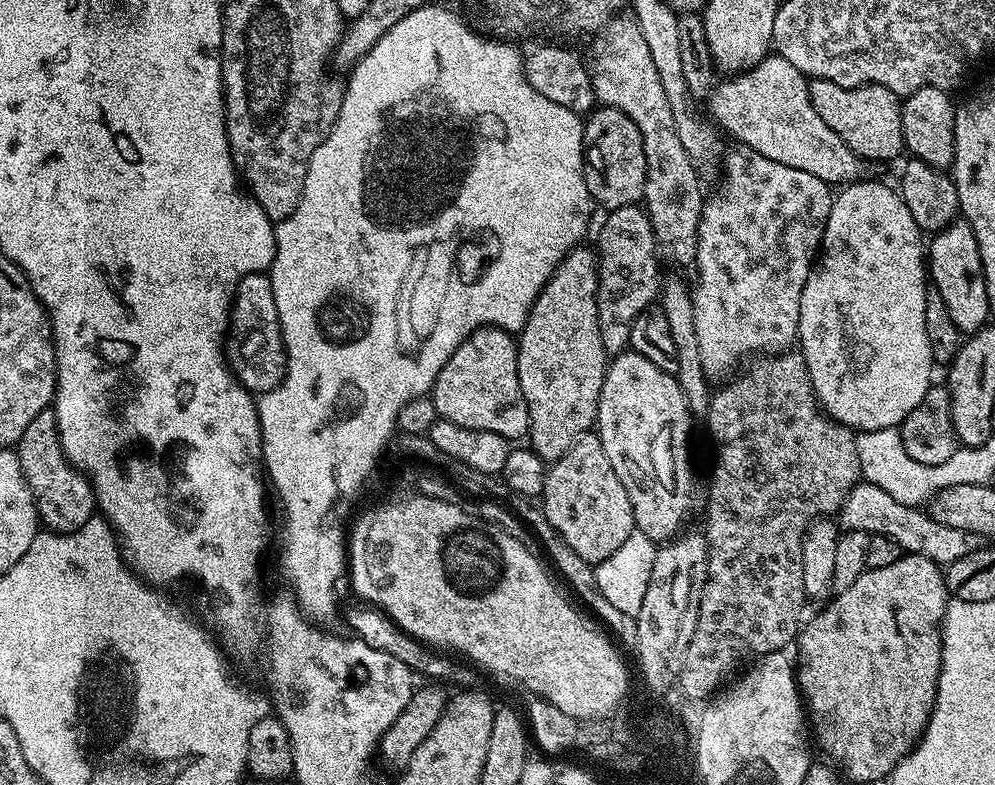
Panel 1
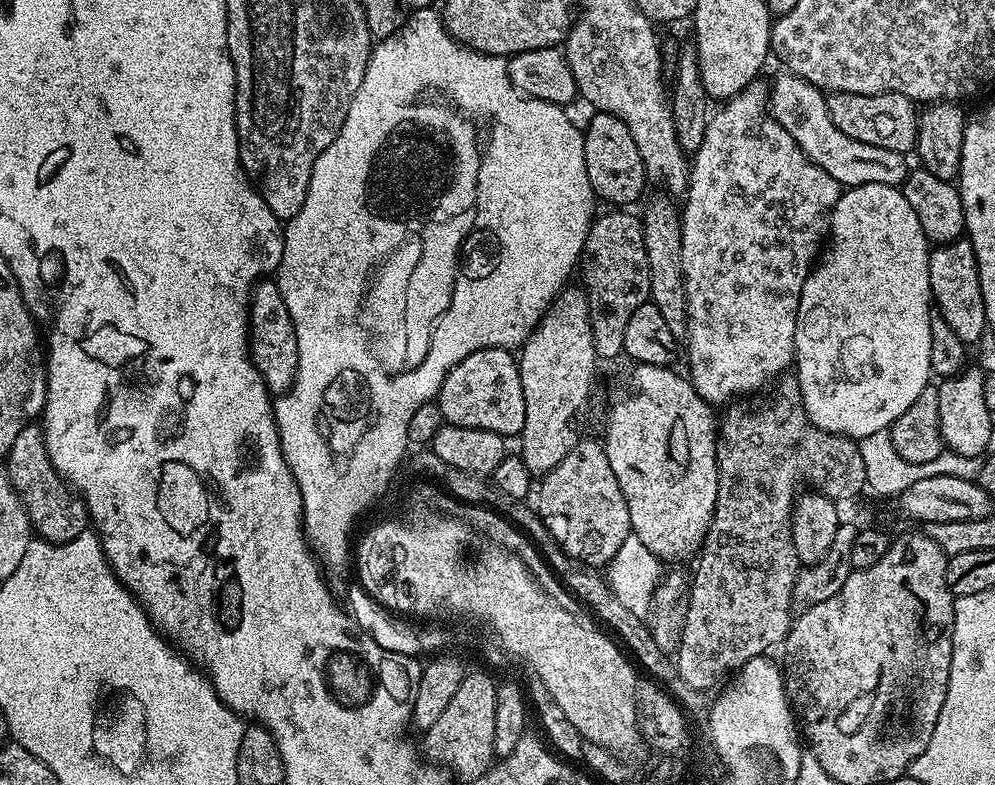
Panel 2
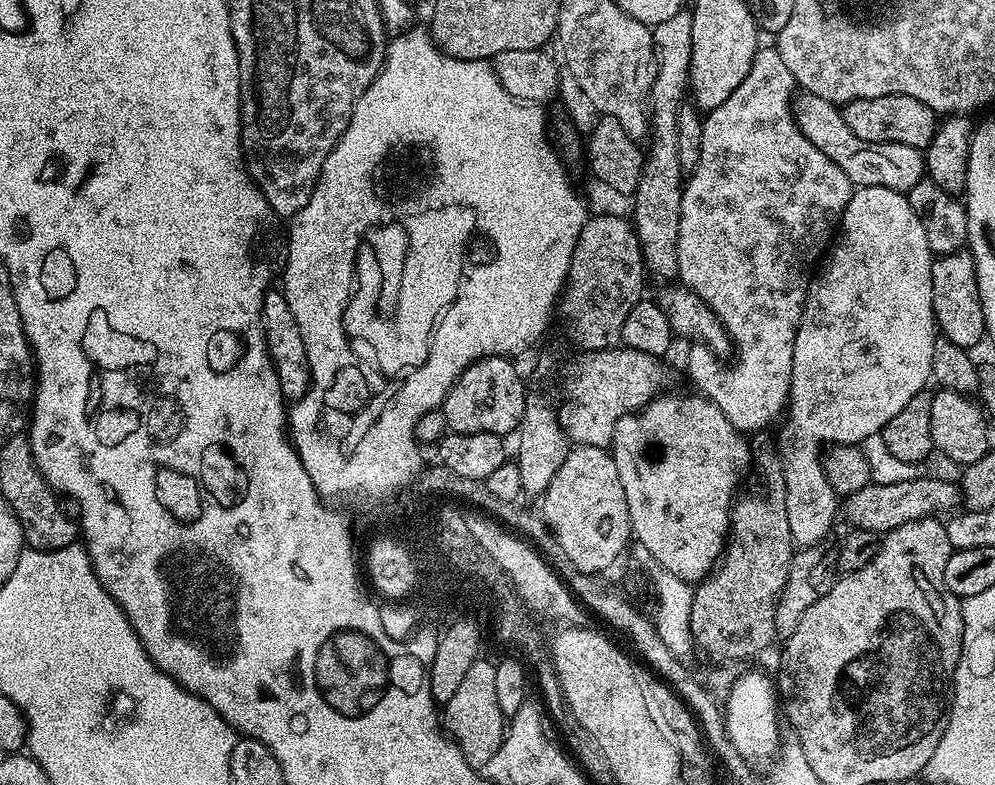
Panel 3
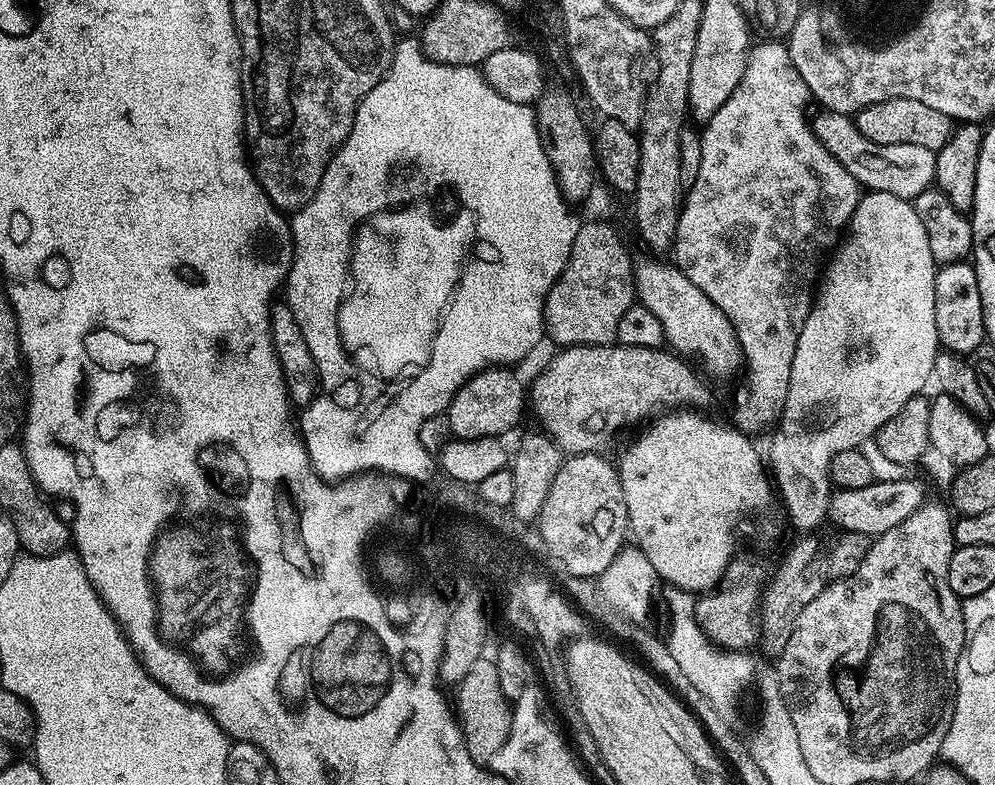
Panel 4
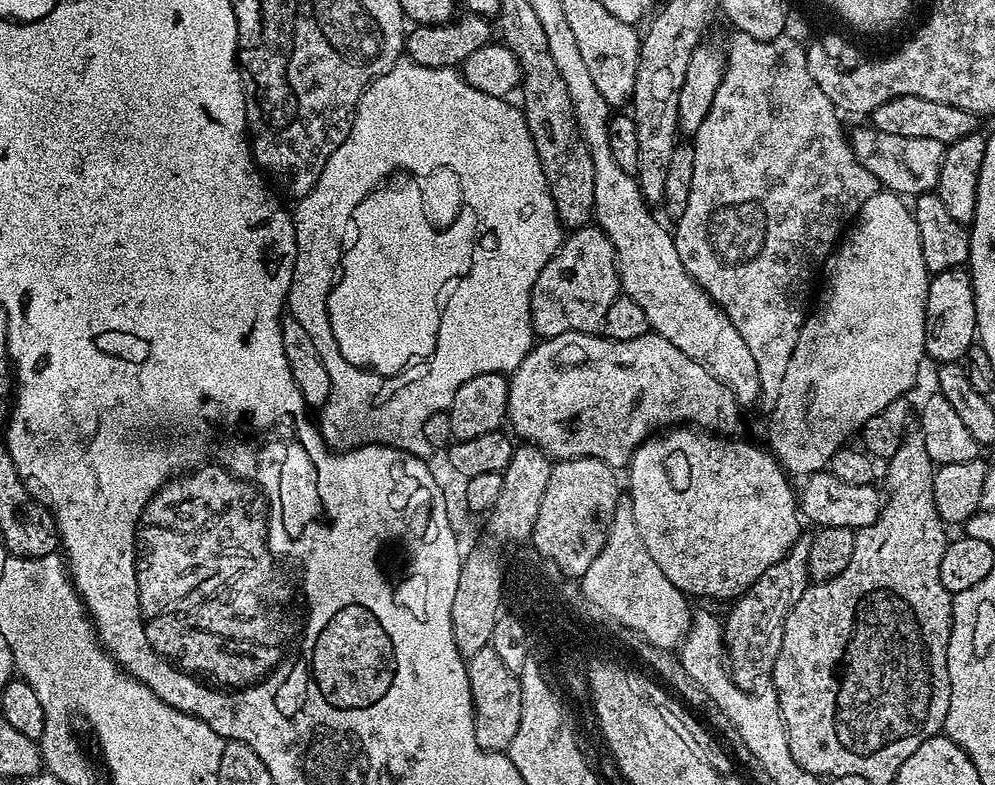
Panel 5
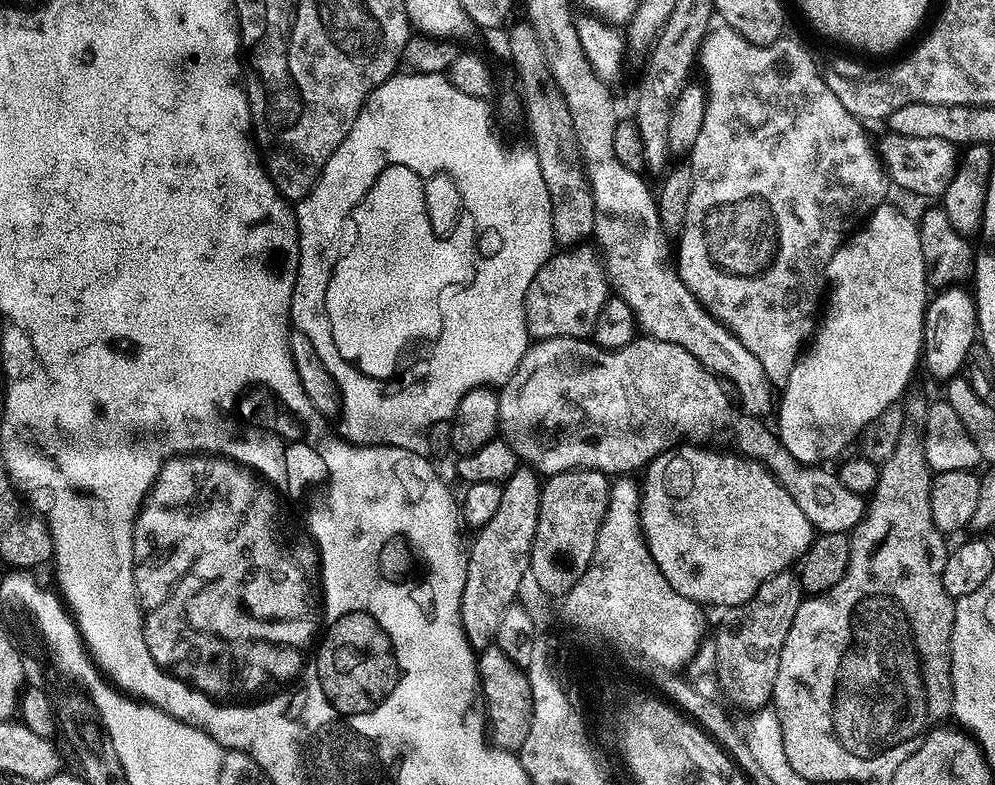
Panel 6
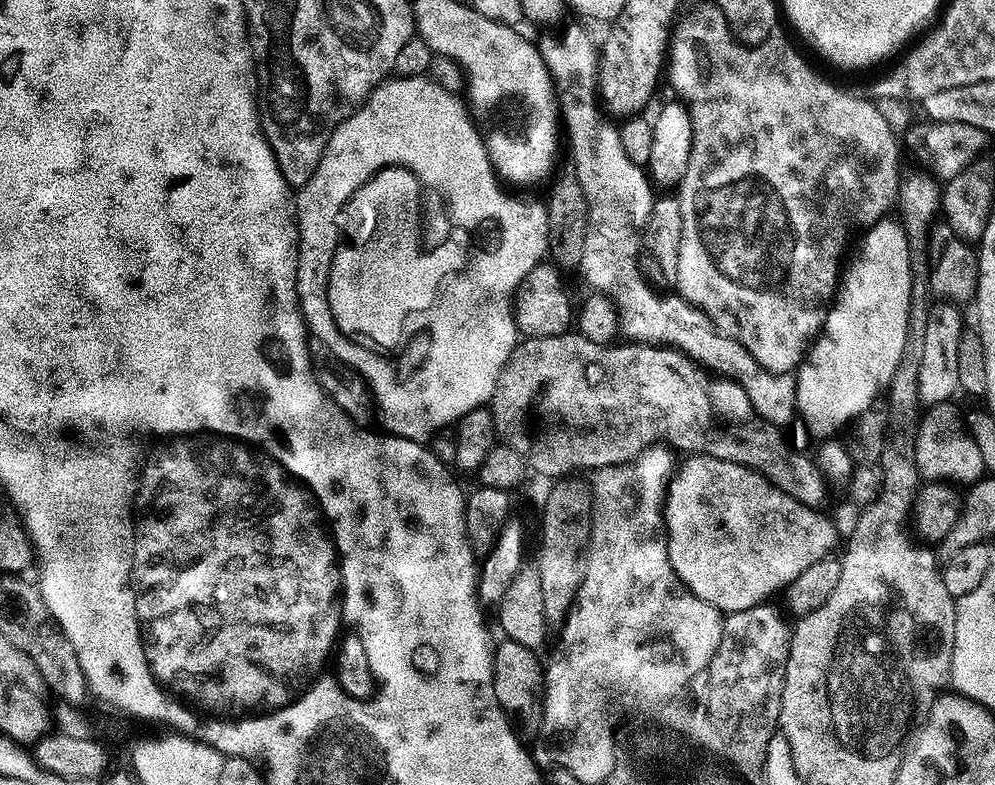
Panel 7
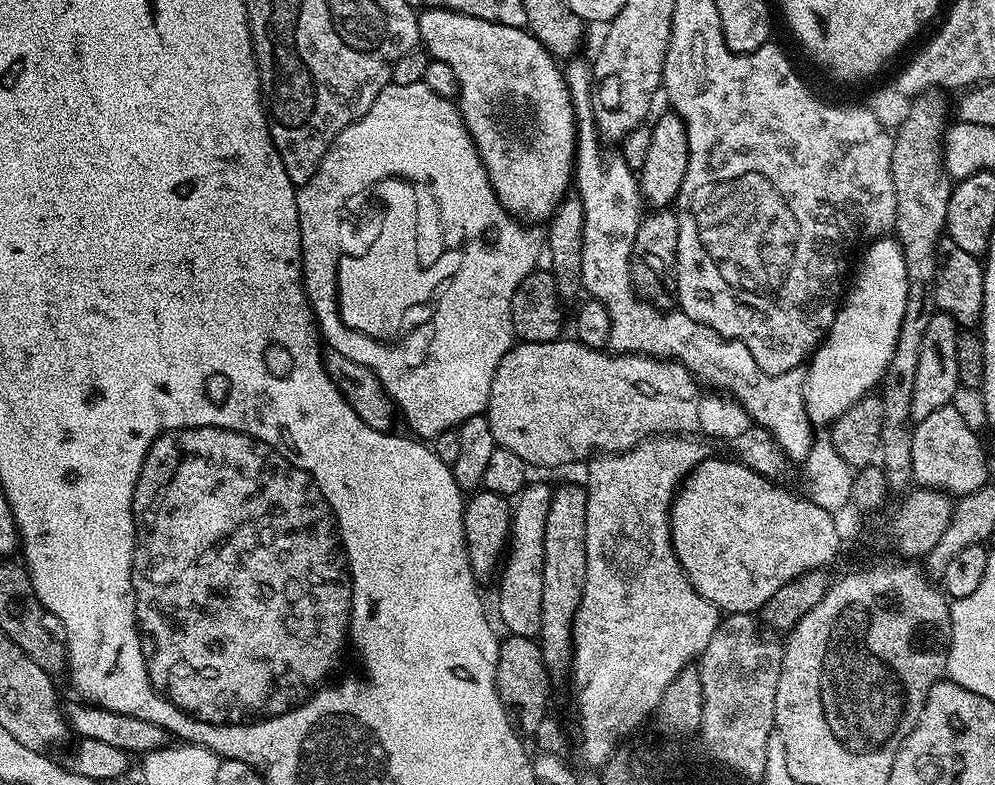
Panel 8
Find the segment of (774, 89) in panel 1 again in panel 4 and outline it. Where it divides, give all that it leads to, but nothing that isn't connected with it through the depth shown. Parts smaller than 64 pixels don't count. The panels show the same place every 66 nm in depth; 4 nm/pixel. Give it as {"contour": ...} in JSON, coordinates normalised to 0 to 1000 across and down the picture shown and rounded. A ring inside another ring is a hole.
{"contour":[[[824,140],[821,148],[819,144],[816,159],[830,191],[834,191],[842,208],[869,241],[918,256],[923,247],[938,238],[941,228],[941,196],[931,186],[874,181],[864,172],[857,149],[847,143]]]}

